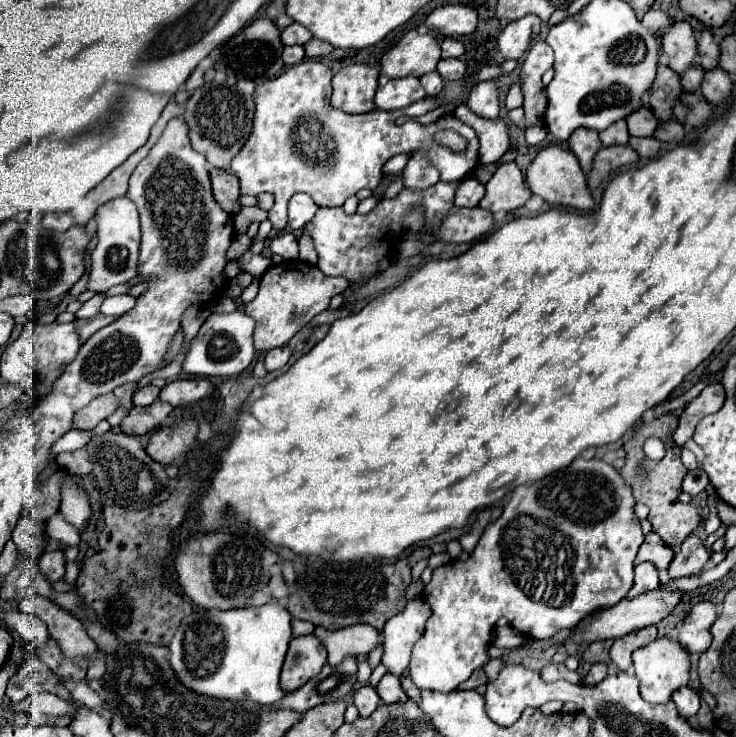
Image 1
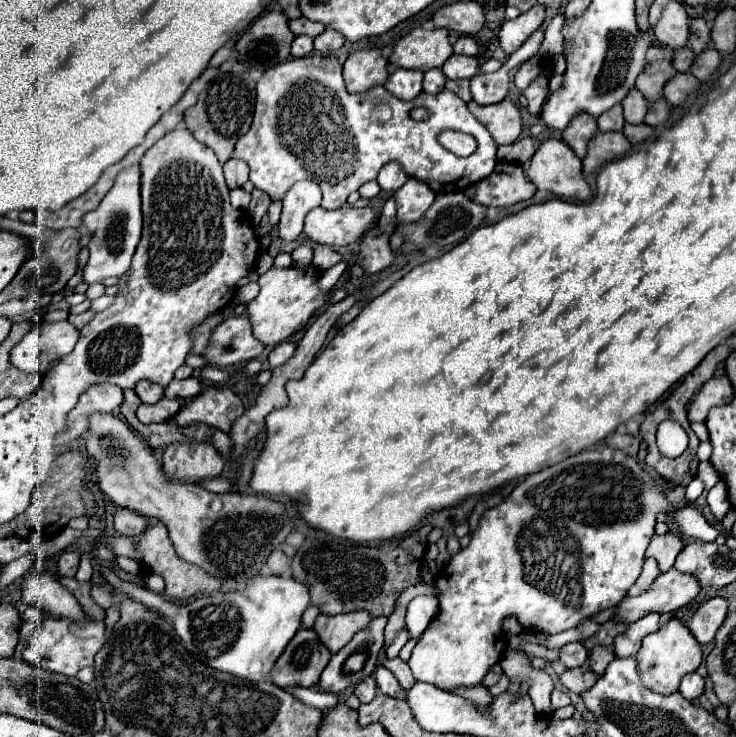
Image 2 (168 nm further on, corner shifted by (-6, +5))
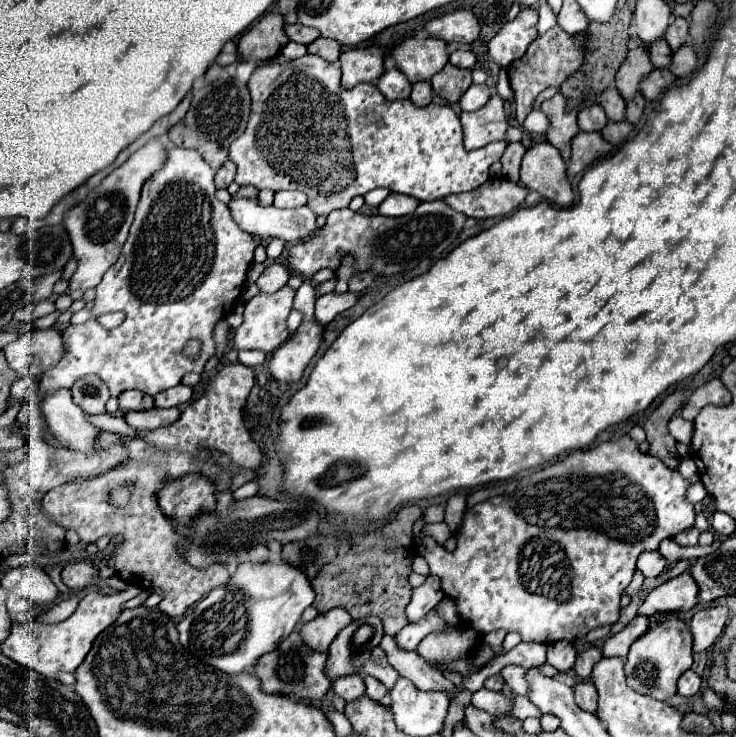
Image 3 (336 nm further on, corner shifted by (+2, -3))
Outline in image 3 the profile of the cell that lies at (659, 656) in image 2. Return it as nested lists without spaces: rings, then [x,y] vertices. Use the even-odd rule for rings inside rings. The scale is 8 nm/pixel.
[[[668,619],[658,627],[648,629],[642,637],[632,643],[632,649],[624,663],[626,683],[648,697],[666,701],[676,693],[678,677],[688,671],[692,665],[692,635],[688,625],[682,619]]]

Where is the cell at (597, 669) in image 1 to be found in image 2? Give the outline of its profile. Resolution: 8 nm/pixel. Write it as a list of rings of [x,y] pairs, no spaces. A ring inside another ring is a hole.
[[[596,647],[592,653],[590,653],[590,669],[596,673],[596,675],[604,675],[606,673],[606,667],[616,659],[614,651],[612,649],[606,649],[606,647]]]

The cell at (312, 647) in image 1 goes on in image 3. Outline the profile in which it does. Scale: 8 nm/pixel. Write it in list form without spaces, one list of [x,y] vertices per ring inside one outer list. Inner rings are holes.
[[[292,631],[280,643],[278,649],[260,657],[260,661],[256,663],[254,673],[260,679],[264,693],[278,693],[278,695],[290,695],[290,697],[296,697],[296,699],[318,701],[332,687],[332,681],[328,681],[328,675],[326,675],[326,659],[328,659],[328,653],[312,651],[310,647],[306,647],[302,643],[300,633]]]

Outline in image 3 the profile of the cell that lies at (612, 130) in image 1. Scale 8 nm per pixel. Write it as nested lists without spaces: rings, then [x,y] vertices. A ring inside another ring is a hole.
[[[586,105],[578,111],[578,127],[582,131],[600,131],[608,123],[600,105]]]

